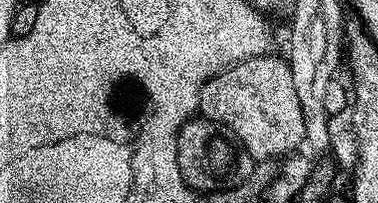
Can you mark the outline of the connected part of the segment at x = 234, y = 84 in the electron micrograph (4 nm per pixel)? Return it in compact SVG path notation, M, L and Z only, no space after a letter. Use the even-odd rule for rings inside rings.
M276 54L240 60L210 78L200 91L198 112L203 119L229 128L256 162L283 158L305 143L302 102L298 102L287 59L279 60Z

